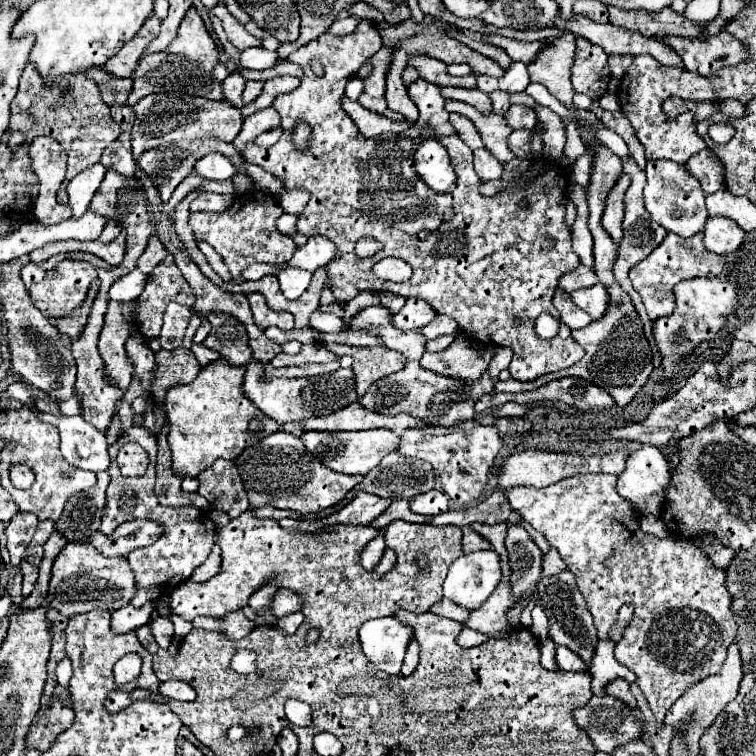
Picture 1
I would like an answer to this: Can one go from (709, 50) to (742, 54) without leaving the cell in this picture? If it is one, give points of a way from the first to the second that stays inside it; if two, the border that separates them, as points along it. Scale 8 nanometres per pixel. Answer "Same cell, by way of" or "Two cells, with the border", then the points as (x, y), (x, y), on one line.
Same cell, by way of (736, 53)

